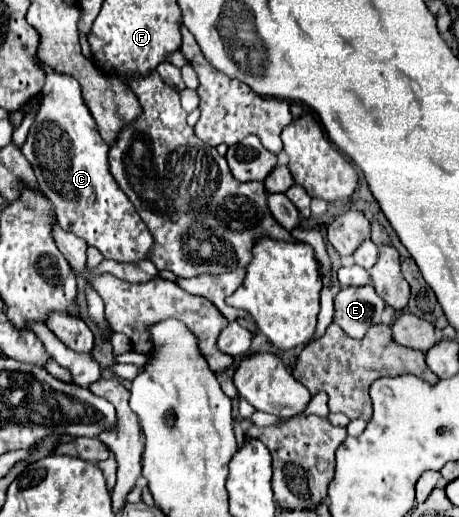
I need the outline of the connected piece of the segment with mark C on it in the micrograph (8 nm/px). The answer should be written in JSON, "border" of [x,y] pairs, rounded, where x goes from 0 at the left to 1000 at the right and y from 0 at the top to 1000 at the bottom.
{"border":[[[87,120],[87,128],[100,139],[100,159],[92,174],[92,201],[87,213],[65,244],[61,271],[48,282],[48,298],[70,317],[74,337],[83,344],[87,368],[96,379],[113,391],[118,414],[126,433],[174,456],[187,460],[192,476],[205,476],[222,487],[227,499],[253,503],[253,507],[301,507],[322,499],[322,484],[331,480],[331,456],[322,453],[322,441],[301,422],[296,406],[288,406],[288,395],[279,391],[279,379],[253,360],[253,348],[244,337],[235,337],[235,279],[218,267],[209,251],[209,236],[179,190],[179,174],[166,151],[139,139],[122,139],[118,132],[105,132]]]}

